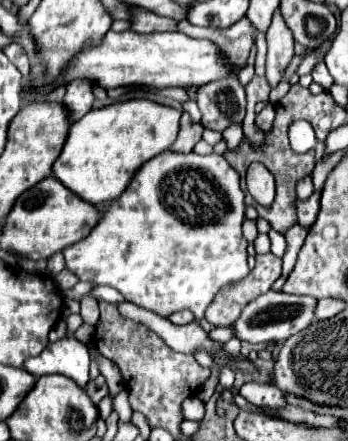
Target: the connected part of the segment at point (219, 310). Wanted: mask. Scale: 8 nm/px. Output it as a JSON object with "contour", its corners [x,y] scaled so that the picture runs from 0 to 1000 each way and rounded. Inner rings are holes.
{"contour":[[[736,578],[730,610],[695,637],[649,646],[621,669],[621,683],[609,683],[592,701],[592,723],[621,741],[667,737],[718,683],[759,669],[782,651],[782,642],[805,628],[805,610],[810,592],[793,578]]]}

